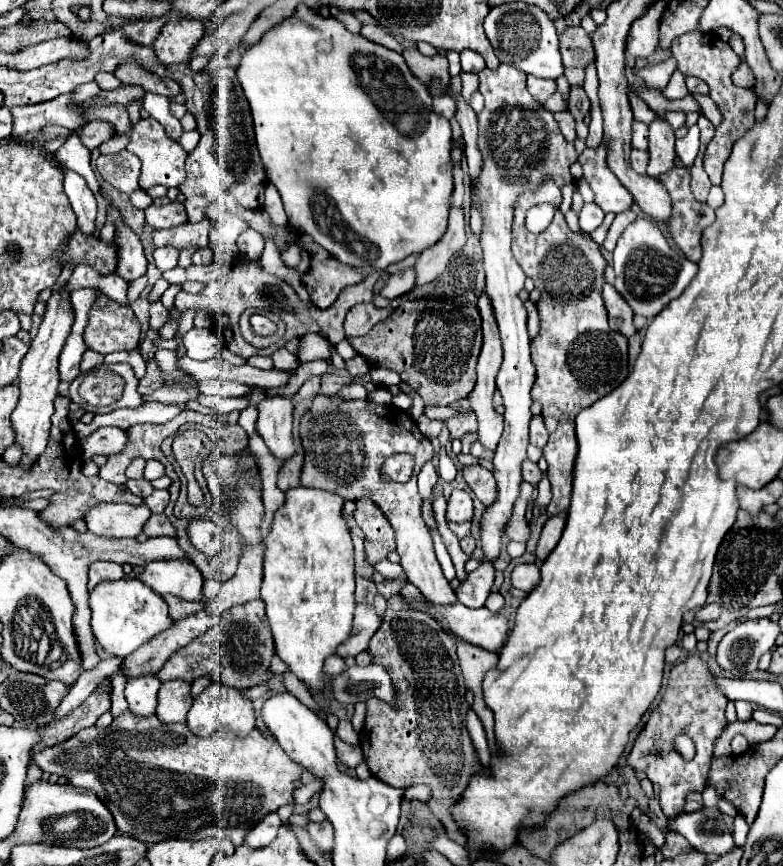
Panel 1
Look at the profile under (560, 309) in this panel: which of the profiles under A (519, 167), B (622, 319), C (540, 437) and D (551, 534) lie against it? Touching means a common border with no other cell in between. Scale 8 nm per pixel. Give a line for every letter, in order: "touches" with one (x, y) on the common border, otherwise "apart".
A: touches (513, 217)
B: touches (607, 314)
C: touches (546, 430)
D: touches (558, 514)

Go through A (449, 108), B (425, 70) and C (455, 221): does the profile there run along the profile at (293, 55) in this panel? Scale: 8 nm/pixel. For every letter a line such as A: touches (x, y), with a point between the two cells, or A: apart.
A: touches (435, 112)
B: touches (412, 71)
C: touches (442, 233)

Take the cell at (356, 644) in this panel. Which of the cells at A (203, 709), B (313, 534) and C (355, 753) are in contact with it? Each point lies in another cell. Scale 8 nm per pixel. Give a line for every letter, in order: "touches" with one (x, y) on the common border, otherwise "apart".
A: apart
B: touches (351, 630)
C: apart

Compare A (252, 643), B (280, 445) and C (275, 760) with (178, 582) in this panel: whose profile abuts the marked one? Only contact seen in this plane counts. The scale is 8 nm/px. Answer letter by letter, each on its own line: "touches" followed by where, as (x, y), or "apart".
A: apart
B: apart
C: apart

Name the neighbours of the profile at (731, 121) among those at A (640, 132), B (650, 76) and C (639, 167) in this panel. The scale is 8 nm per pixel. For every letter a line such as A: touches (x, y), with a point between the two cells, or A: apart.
A: apart
B: touches (676, 61)
C: apart

